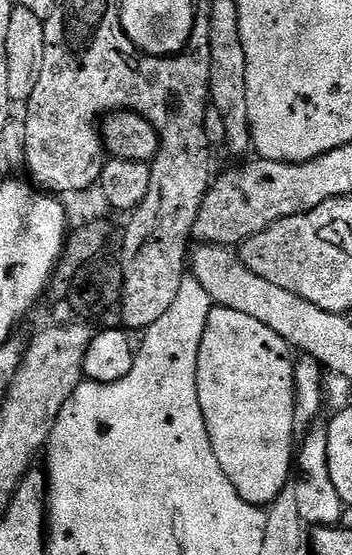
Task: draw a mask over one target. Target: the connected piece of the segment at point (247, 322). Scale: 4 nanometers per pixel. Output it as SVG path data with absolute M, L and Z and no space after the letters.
M213 307L198 352L196 385L214 454L226 478L246 502L271 506L294 472L292 439L298 423L290 345L250 314Z

